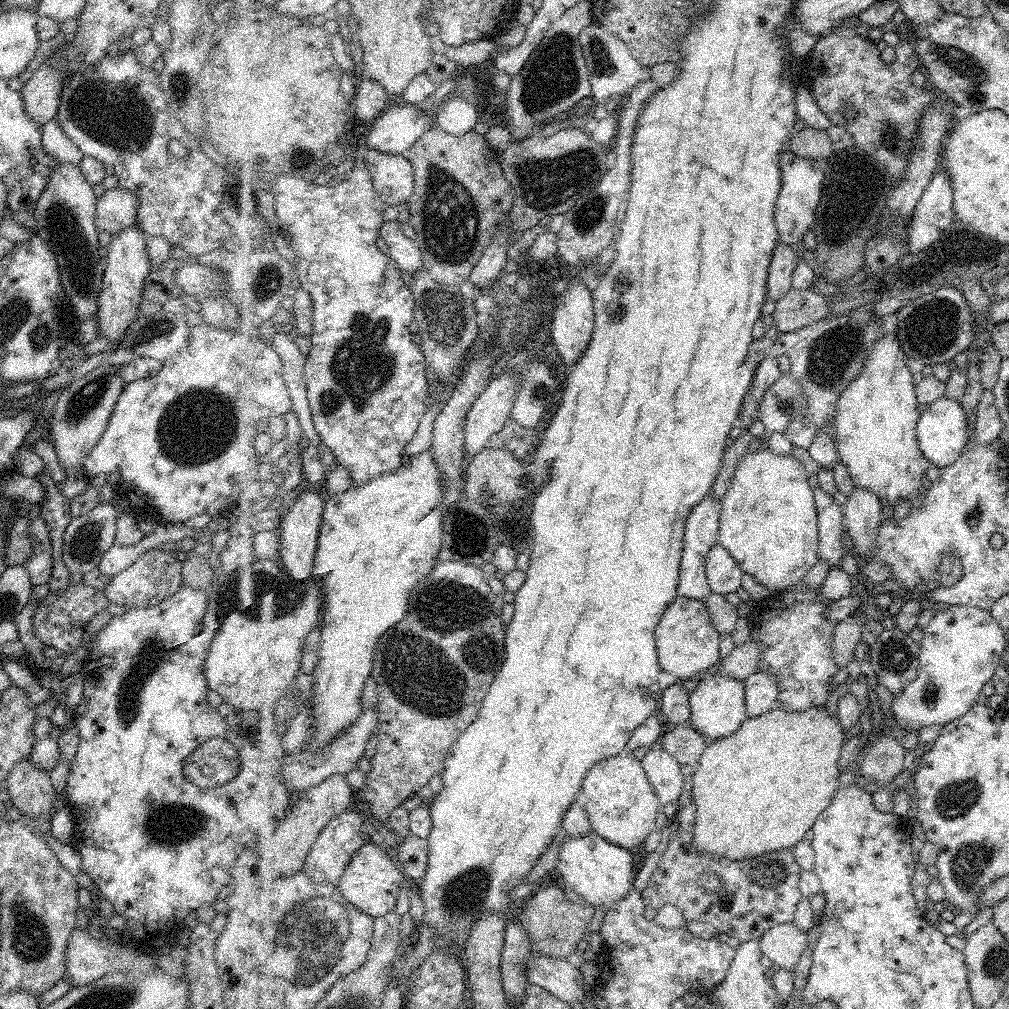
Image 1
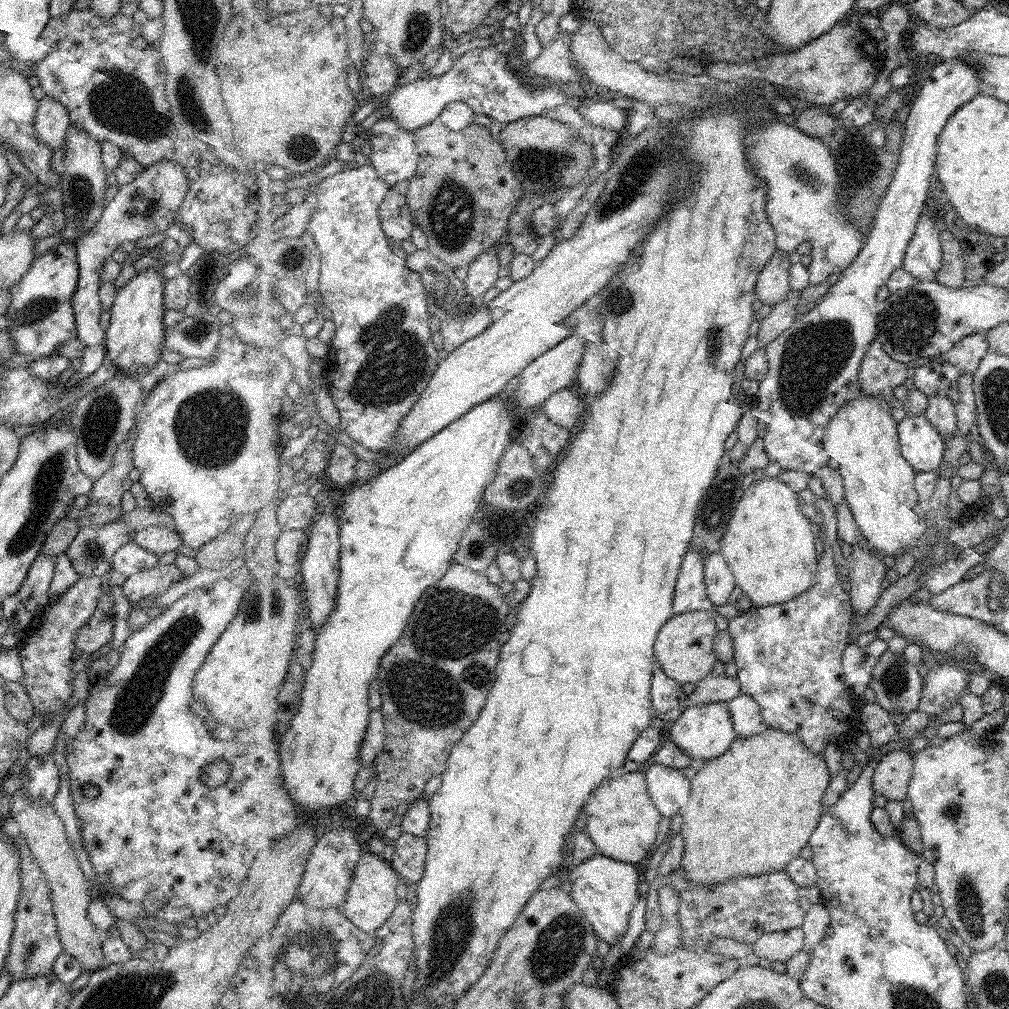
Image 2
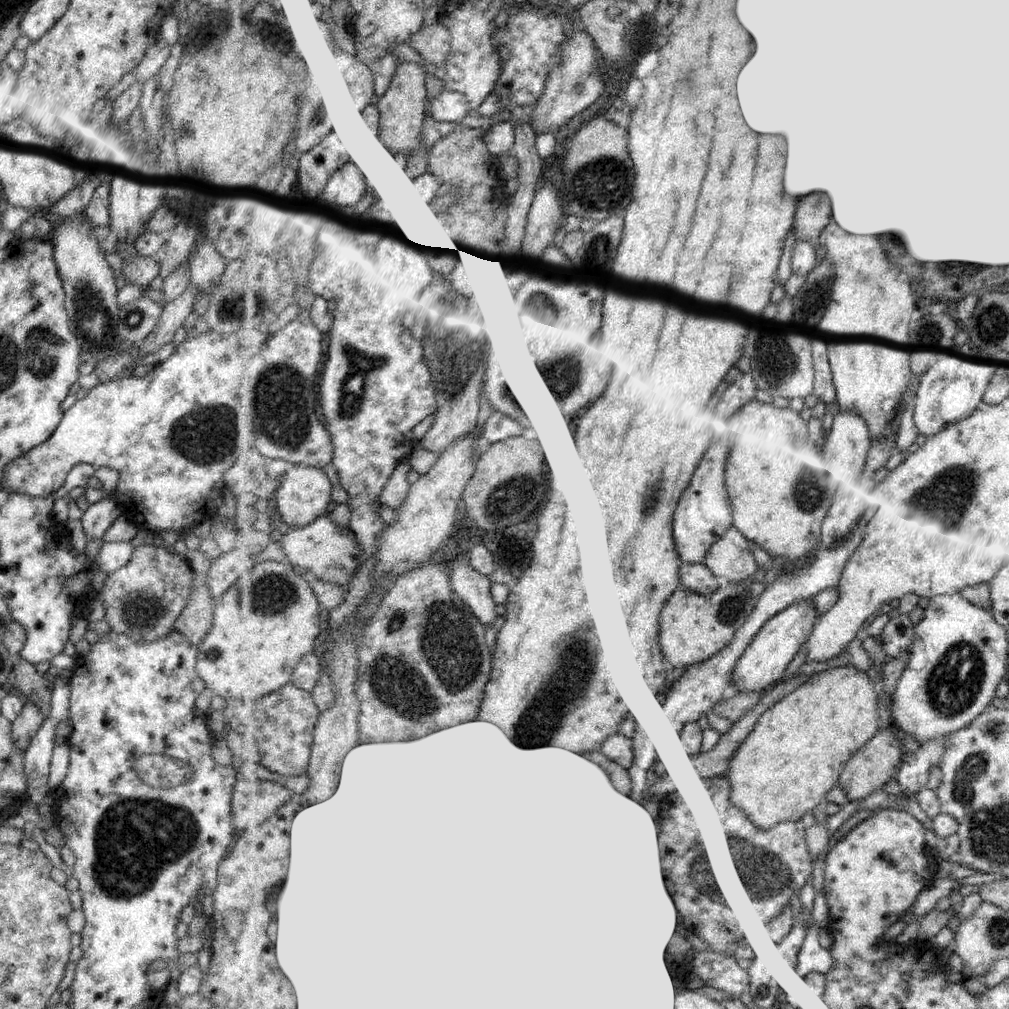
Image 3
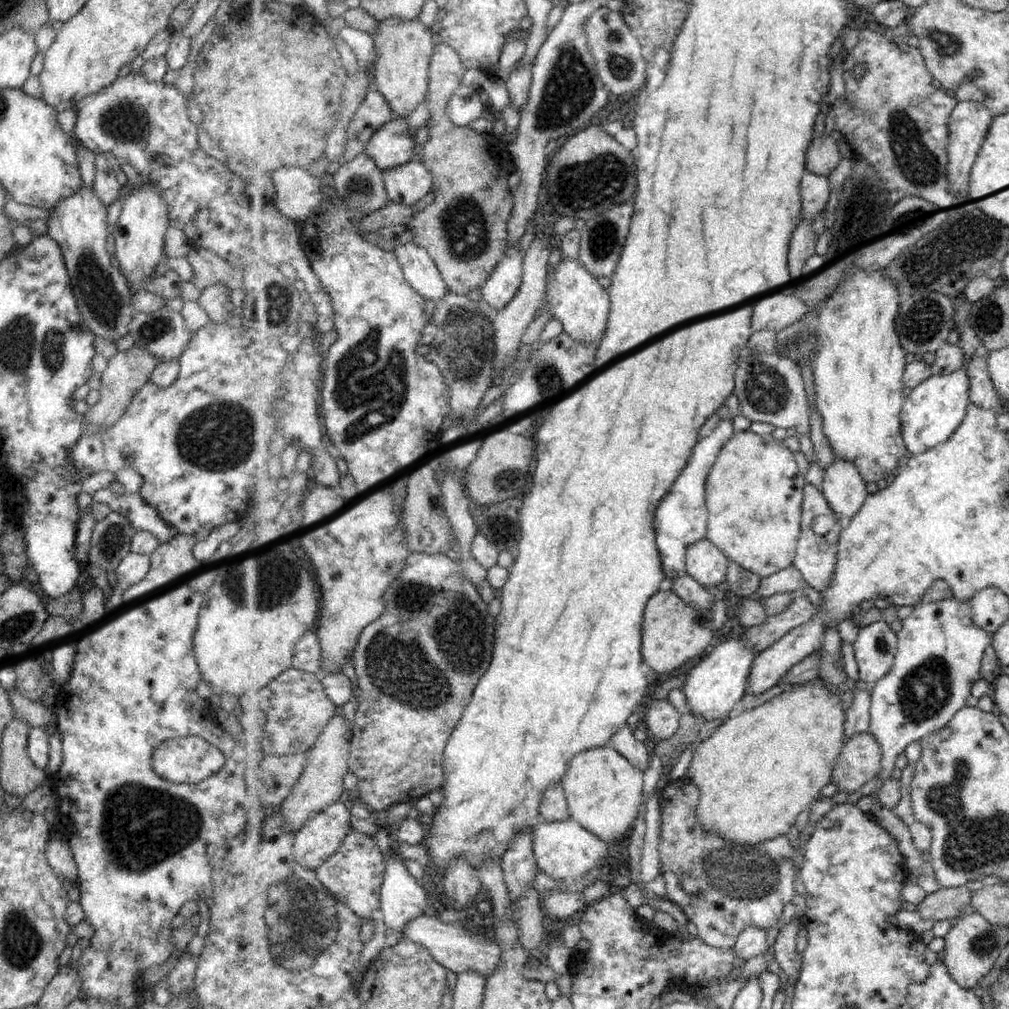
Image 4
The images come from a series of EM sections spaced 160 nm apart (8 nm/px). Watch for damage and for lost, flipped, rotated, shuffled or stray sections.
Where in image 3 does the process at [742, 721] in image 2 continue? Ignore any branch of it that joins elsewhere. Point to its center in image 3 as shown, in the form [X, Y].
[967, 498]

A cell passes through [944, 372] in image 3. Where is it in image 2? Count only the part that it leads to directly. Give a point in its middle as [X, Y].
[923, 445]

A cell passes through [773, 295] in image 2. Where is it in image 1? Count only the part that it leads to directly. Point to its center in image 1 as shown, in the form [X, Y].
[785, 265]

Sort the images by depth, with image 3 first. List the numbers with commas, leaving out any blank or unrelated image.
3, 4, 1, 2

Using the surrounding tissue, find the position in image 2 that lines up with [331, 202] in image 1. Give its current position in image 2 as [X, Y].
[332, 192]

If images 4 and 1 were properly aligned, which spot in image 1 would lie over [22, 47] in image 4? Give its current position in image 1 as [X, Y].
[11, 50]

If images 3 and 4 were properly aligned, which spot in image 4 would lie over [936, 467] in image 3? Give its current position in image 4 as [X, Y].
[929, 478]

